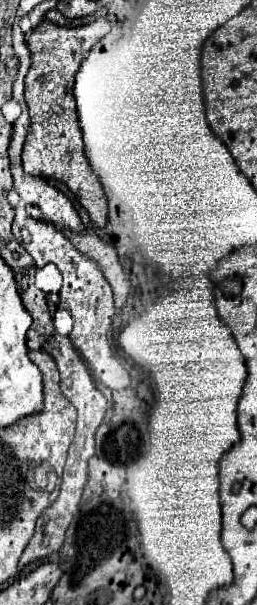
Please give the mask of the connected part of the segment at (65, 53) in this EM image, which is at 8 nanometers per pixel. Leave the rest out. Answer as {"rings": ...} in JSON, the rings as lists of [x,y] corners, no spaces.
{"rings":[[[96,18],[94,22],[78,28],[62,28],[50,20],[42,20],[28,38],[32,66],[26,76],[26,104],[30,110],[30,126],[22,154],[24,172],[64,182],[86,208],[96,228],[102,228],[108,222],[108,202],[102,184],[84,154],[82,128],[76,116],[74,76],[88,50],[108,32],[110,22],[106,18]]]}

